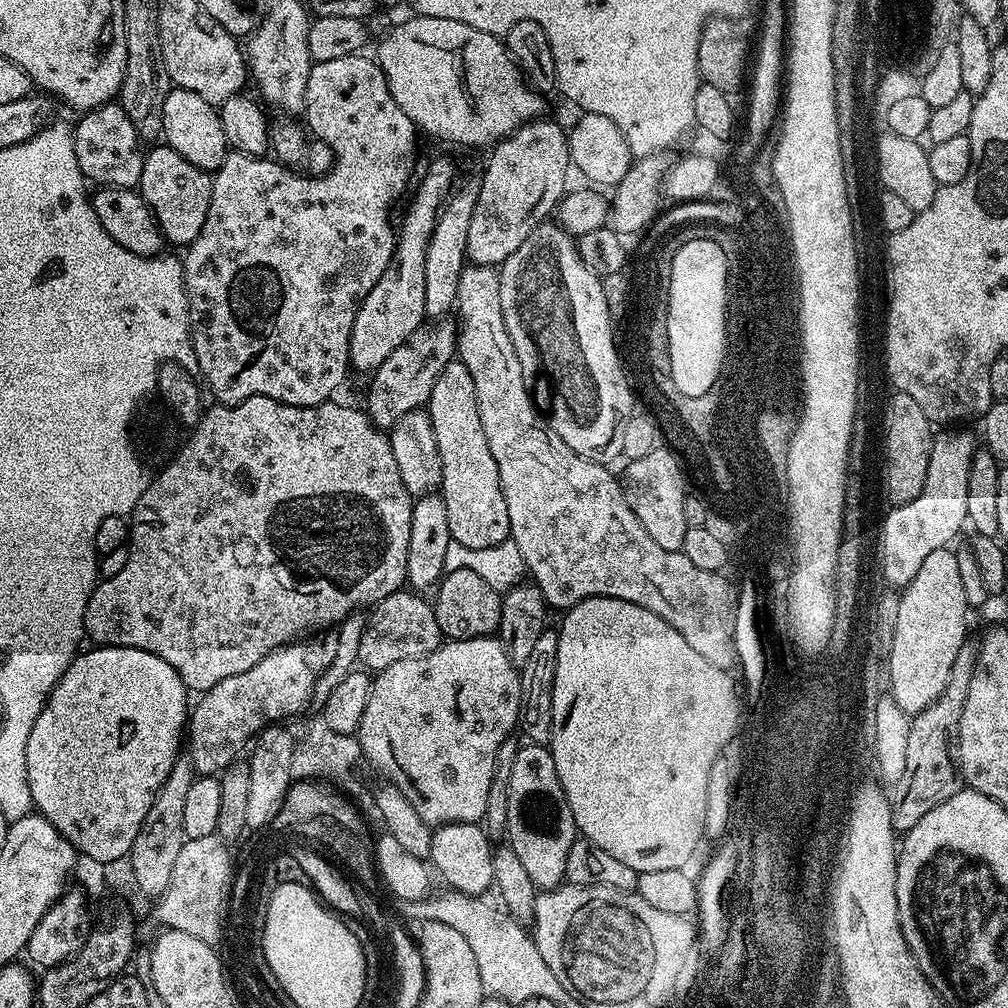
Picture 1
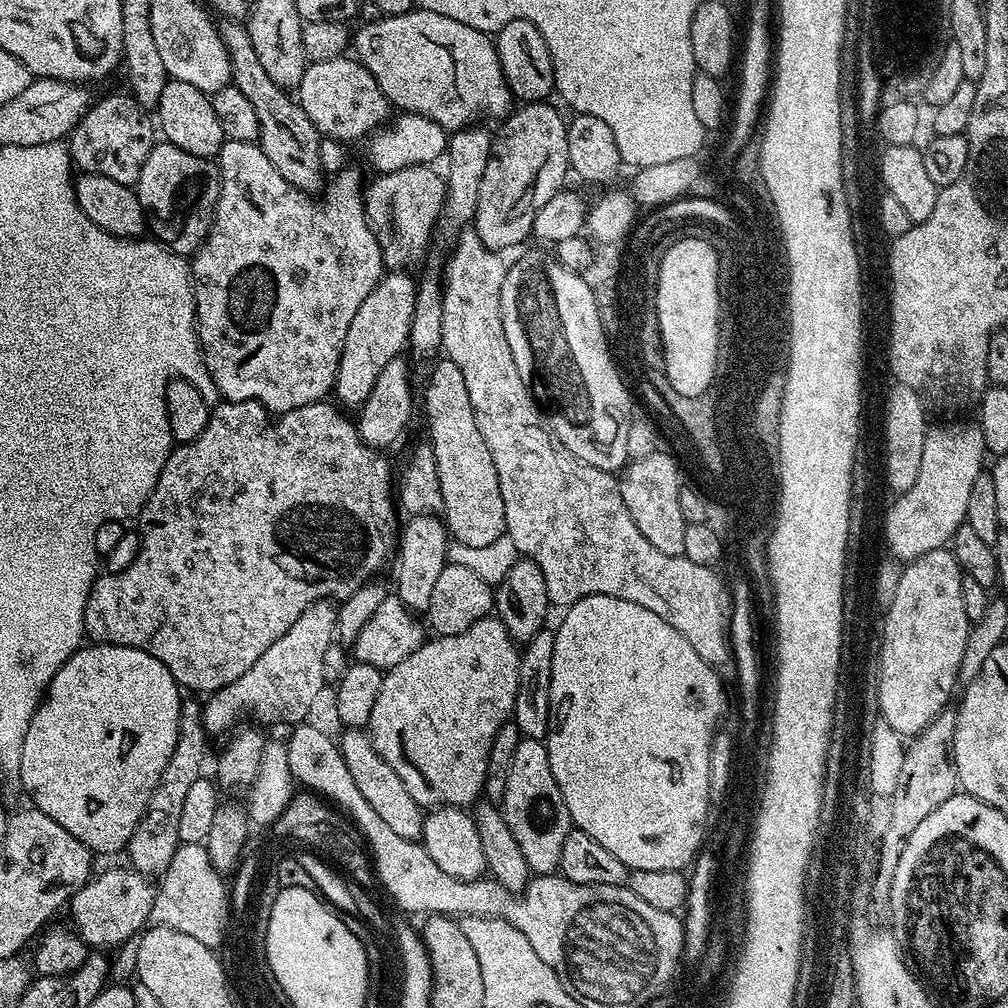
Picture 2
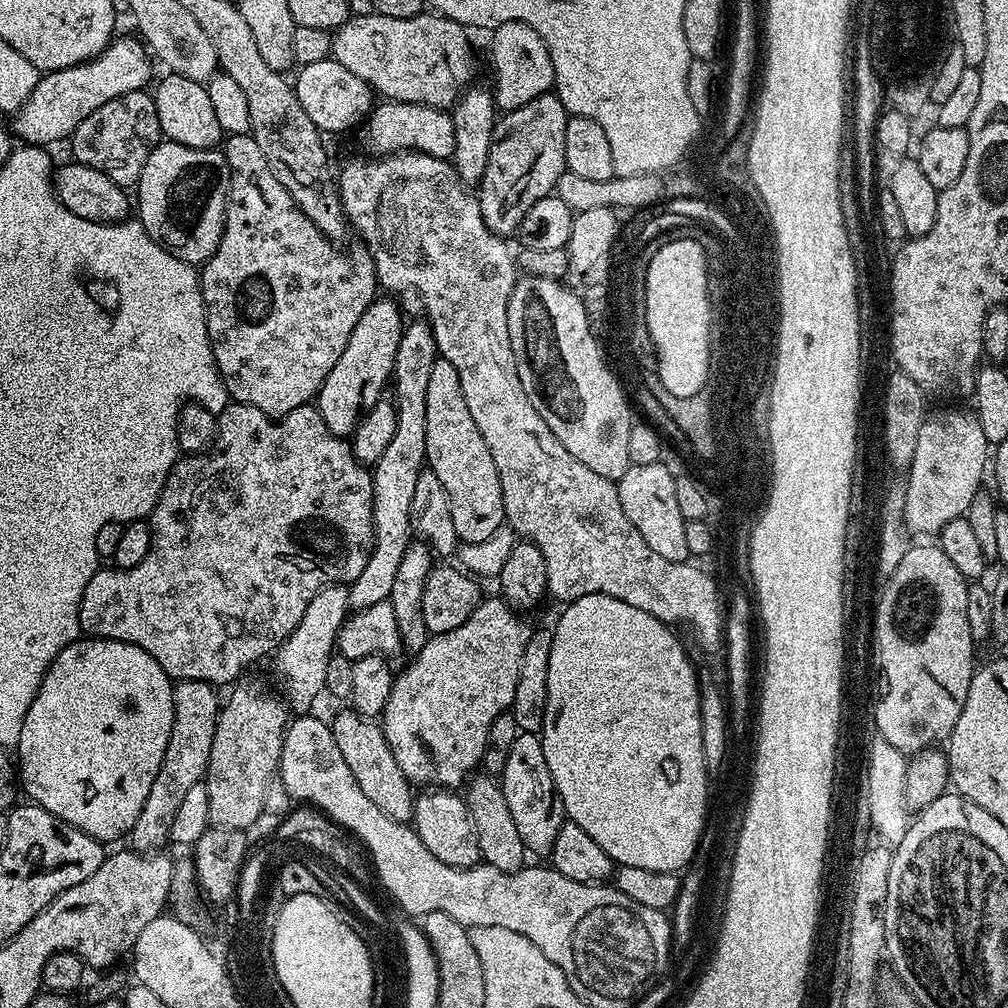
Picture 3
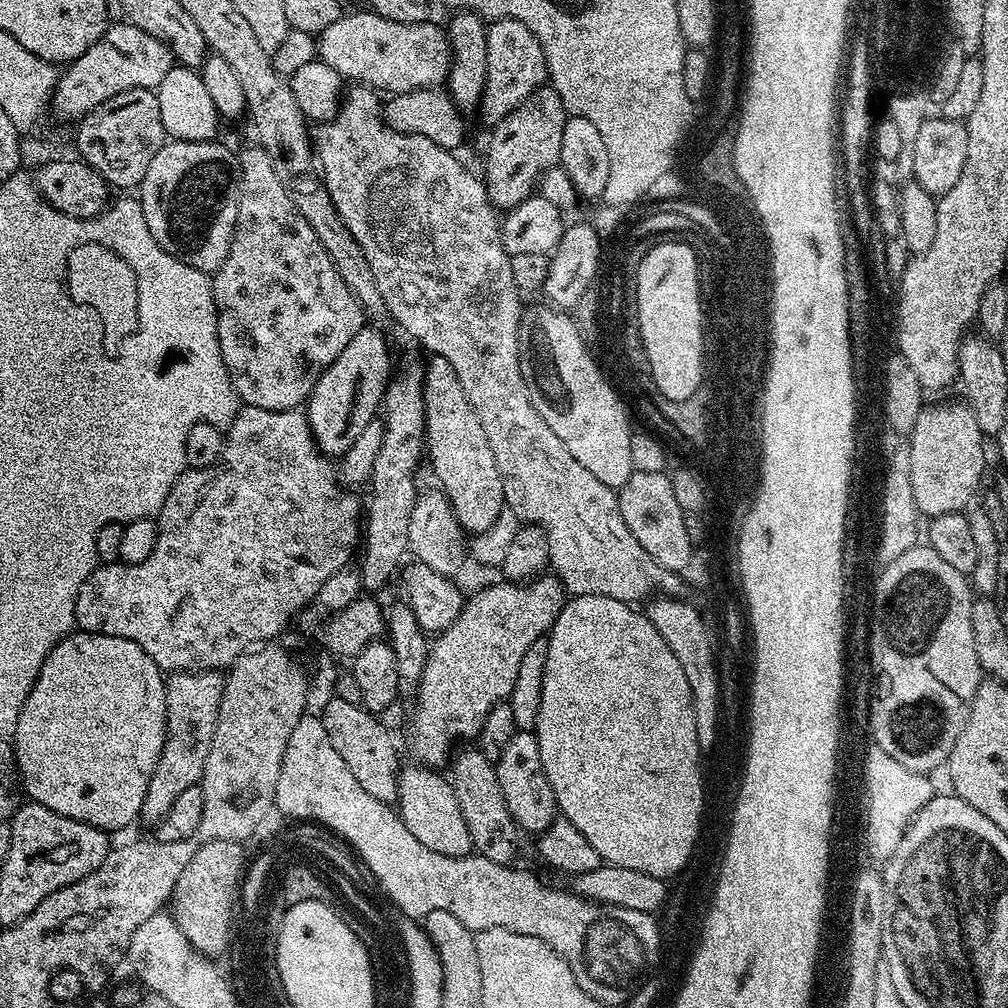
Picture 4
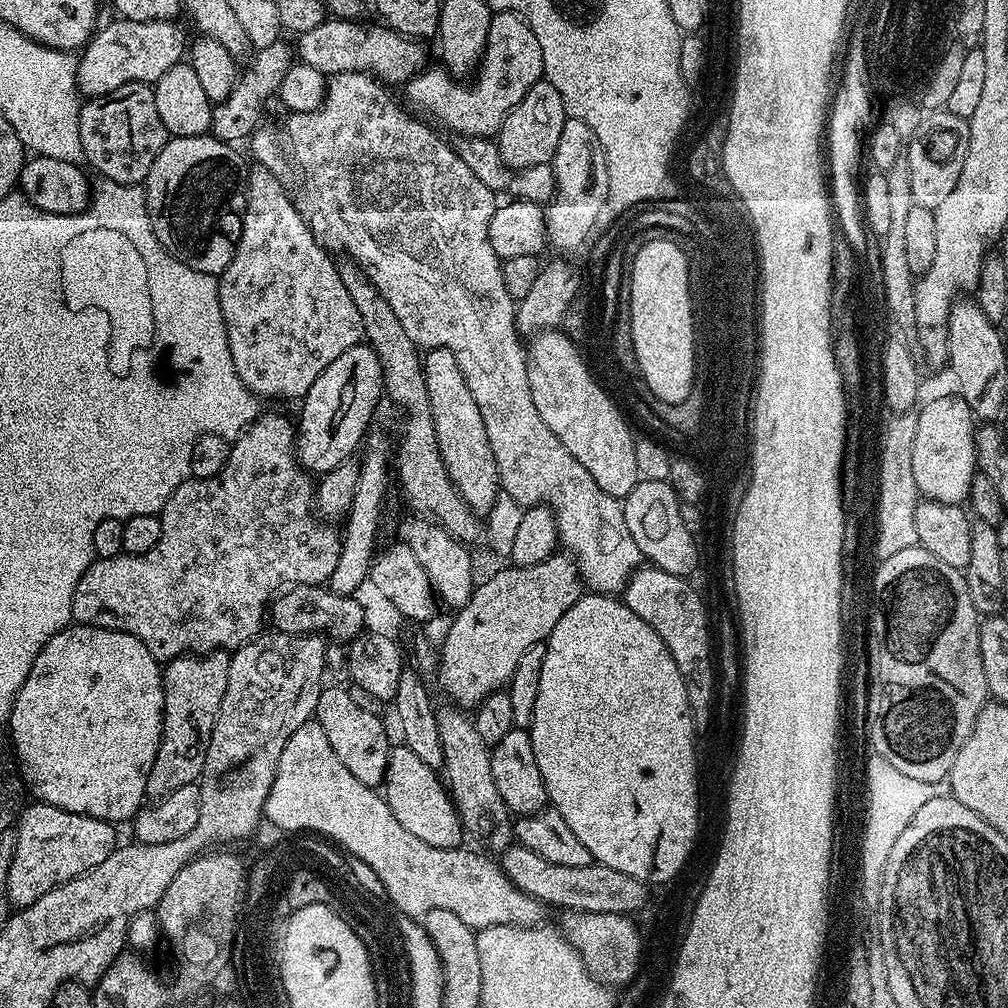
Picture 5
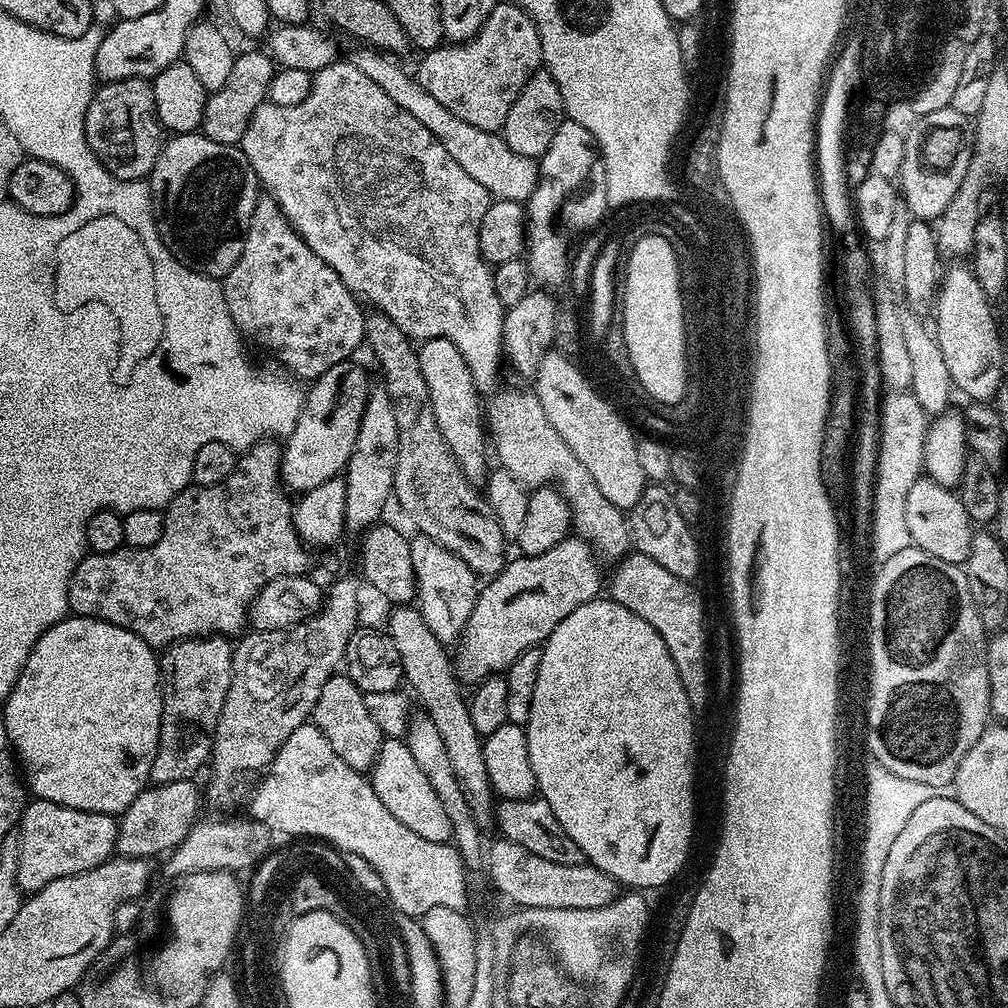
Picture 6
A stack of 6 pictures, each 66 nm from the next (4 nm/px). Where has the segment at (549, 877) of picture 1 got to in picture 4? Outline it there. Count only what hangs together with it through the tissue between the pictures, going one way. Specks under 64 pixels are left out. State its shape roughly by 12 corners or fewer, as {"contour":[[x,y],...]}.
{"contour":[[517,730],[495,760],[521,833],[558,819],[535,731]]}

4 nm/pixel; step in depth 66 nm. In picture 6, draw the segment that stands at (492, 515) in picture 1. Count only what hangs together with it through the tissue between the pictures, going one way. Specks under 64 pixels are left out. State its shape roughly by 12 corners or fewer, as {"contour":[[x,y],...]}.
{"contour":[[423,341],[438,430],[466,479],[483,481],[486,416],[458,346]]}

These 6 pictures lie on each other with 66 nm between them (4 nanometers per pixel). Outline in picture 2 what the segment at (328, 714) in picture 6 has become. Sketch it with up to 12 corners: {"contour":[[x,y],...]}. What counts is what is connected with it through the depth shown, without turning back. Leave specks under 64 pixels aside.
{"contour":[[362,728],[338,743],[362,798],[393,828],[419,841],[425,809]]}

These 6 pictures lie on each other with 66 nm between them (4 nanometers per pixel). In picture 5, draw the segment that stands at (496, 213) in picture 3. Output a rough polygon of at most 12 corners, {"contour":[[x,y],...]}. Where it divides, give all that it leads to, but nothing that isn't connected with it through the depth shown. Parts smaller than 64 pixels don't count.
{"contour":[[541,78],[494,137],[512,170],[551,164],[566,119]]}

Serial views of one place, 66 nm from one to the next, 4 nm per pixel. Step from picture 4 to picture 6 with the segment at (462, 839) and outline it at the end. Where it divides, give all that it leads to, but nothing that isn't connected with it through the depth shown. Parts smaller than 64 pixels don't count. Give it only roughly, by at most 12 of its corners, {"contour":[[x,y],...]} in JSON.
{"contour":[[385,738],[370,779],[382,806],[429,842],[450,818],[410,746]]}

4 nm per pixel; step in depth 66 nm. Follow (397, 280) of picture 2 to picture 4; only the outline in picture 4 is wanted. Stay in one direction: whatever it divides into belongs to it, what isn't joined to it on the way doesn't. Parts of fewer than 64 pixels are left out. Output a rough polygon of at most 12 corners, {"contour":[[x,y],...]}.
{"contour":[[366,326],[306,401],[312,437],[343,456],[377,419],[394,375]]}

